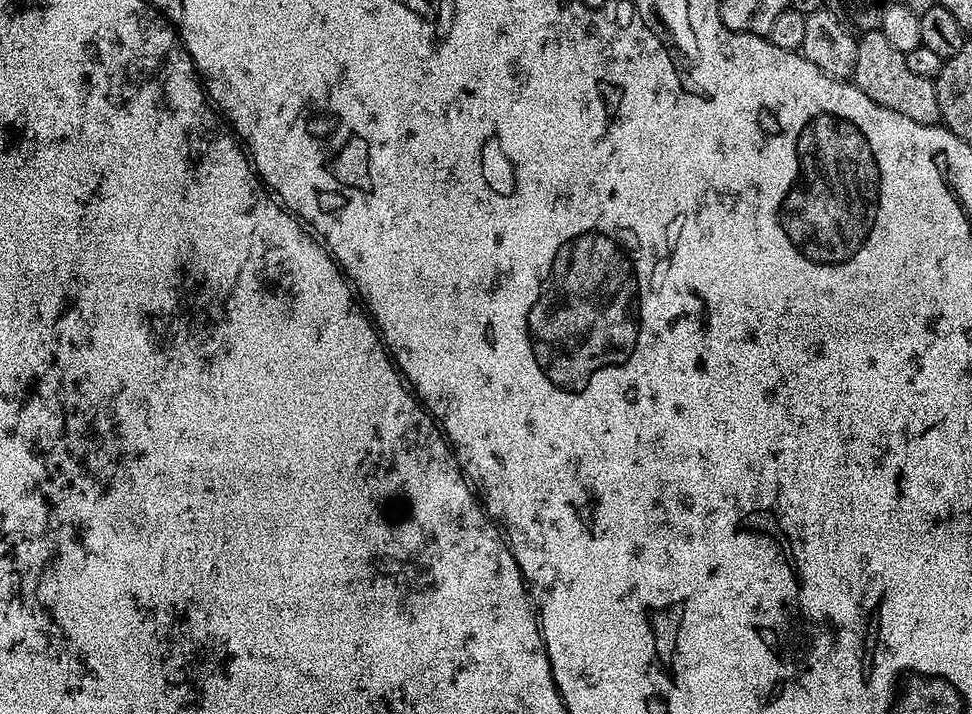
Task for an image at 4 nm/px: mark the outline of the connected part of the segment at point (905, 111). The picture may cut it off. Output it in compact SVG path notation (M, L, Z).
M878 30L866 32L857 39L856 44L857 62L851 79L856 88L866 94L866 98L878 102L878 106L886 106L886 110L894 110L894 114L902 114L902 118L910 118L910 122L933 126L941 123L935 83L913 74L910 66L906 66L904 53L890 46L886 34Z

